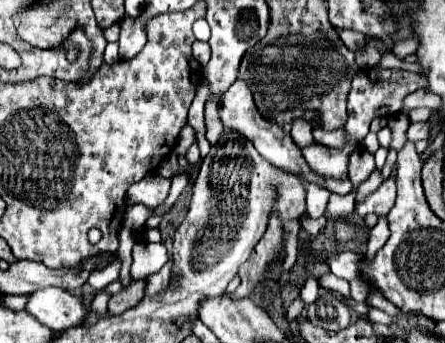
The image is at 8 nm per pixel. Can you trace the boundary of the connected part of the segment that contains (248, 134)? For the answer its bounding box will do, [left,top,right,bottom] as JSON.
[219,80,353,196]

